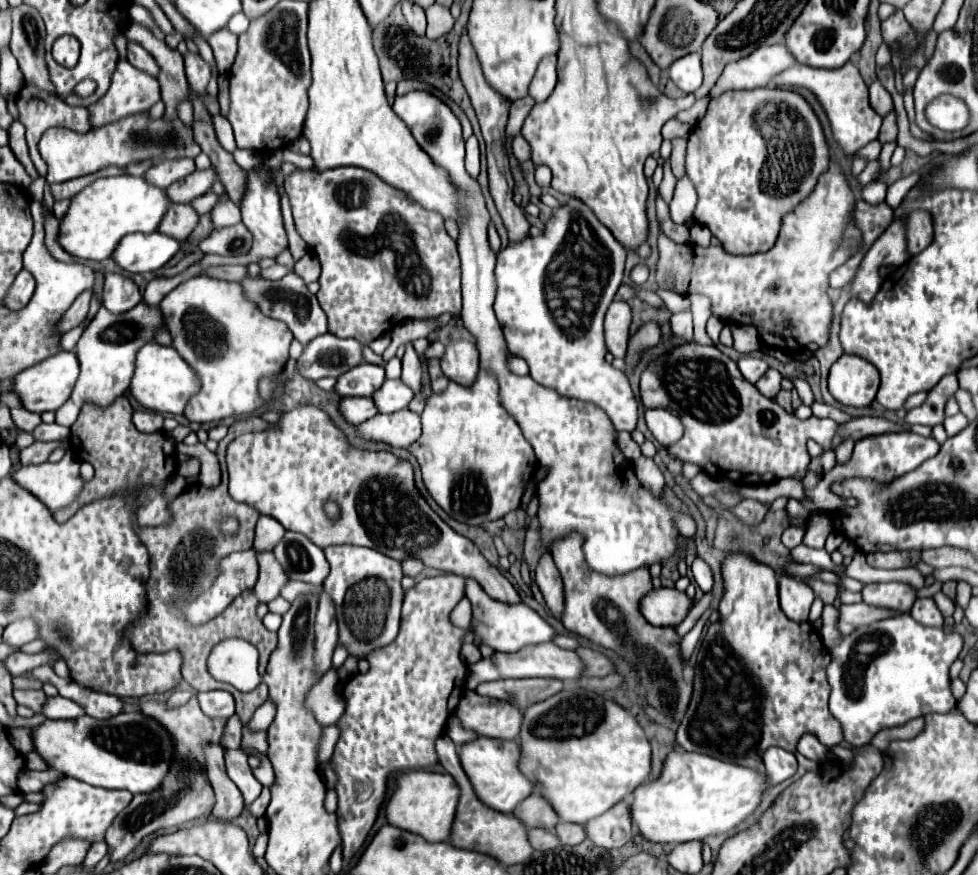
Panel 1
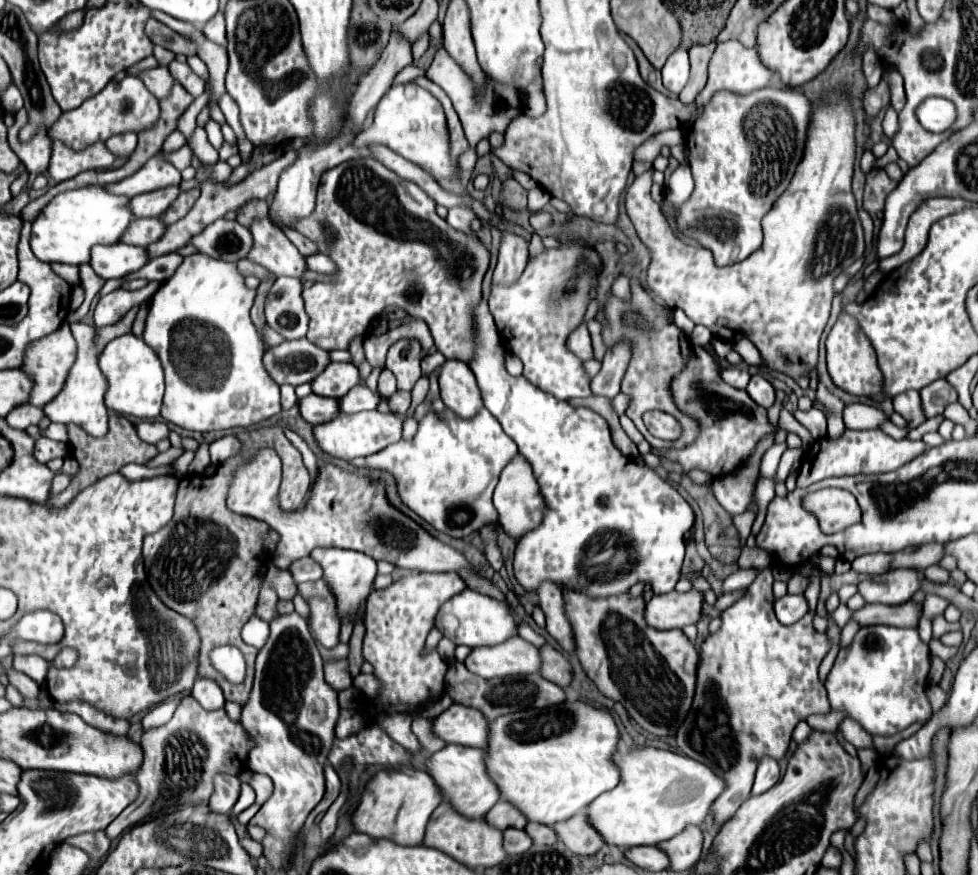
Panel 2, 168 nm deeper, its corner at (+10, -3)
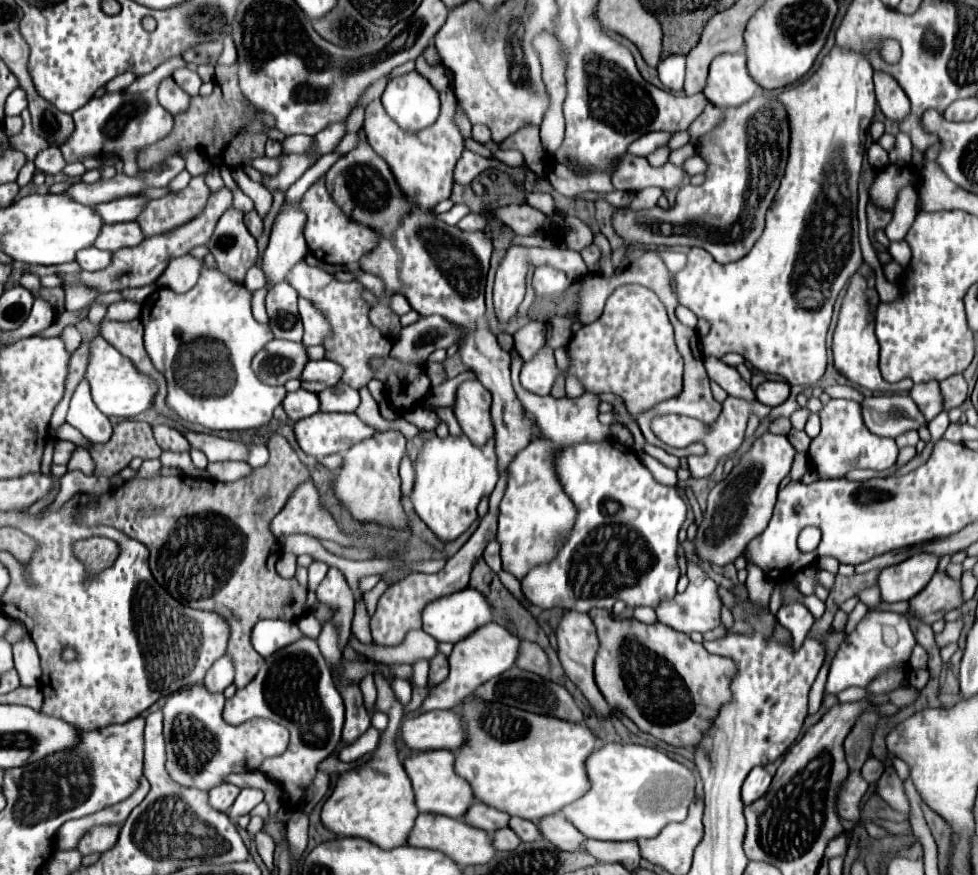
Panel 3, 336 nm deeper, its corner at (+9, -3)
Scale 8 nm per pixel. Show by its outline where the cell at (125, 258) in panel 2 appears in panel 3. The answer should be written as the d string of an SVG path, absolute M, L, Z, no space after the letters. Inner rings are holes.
M83 248L83 252L79 252L79 256L75 258L75 262L81 266L81 270L89 270L95 272L99 268L105 268L111 262L111 252L105 250L97 250L97 248Z

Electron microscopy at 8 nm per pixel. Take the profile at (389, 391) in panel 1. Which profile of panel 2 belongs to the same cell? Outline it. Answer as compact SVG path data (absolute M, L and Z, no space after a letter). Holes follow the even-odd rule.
M364 384L364 386L356 386L354 390L350 390L350 392L340 400L340 410L342 410L344 414L356 414L356 412L364 412L364 410L376 410L380 402L382 402L380 392L370 390L370 388Z

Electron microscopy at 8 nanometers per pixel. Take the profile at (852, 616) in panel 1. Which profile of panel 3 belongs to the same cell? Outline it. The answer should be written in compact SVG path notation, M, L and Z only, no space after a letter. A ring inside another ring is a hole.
M935 572L931 582L915 598L911 598L911 612L915 612L915 616L923 622L933 624L961 604L961 582L953 580L947 572Z

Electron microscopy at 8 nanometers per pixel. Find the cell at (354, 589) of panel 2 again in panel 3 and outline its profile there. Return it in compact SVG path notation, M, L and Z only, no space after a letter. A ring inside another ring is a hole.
M311 480L301 482L291 492L287 504L273 518L271 530L275 536L311 532L315 538L335 540L341 546L349 546L331 514L321 506L319 494Z

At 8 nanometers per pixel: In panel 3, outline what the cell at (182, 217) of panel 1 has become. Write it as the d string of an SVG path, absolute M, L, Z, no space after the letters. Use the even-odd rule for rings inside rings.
M119 222L119 224L105 224L93 246L99 250L115 252L125 246L137 246L143 240L145 236L137 222Z

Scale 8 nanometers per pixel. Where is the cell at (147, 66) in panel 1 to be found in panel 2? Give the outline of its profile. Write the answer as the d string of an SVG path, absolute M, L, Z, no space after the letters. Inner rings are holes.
M158 66L158 68L150 68L150 70L144 70L138 74L138 78L142 78L144 86L158 98L166 98L170 94L170 88L172 88L172 82L174 78L170 76L168 68L166 66Z

